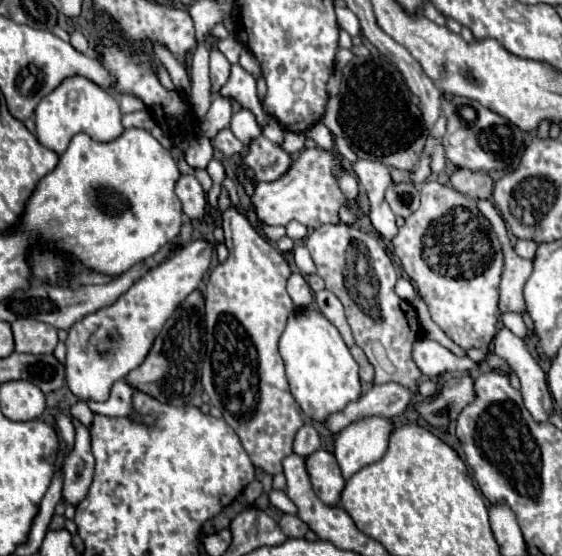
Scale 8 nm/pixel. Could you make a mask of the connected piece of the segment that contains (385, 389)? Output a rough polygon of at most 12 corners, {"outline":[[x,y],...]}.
{"outline":[[399,384],[373,386],[323,426],[341,432],[369,418],[393,418],[409,408],[413,394]]}

